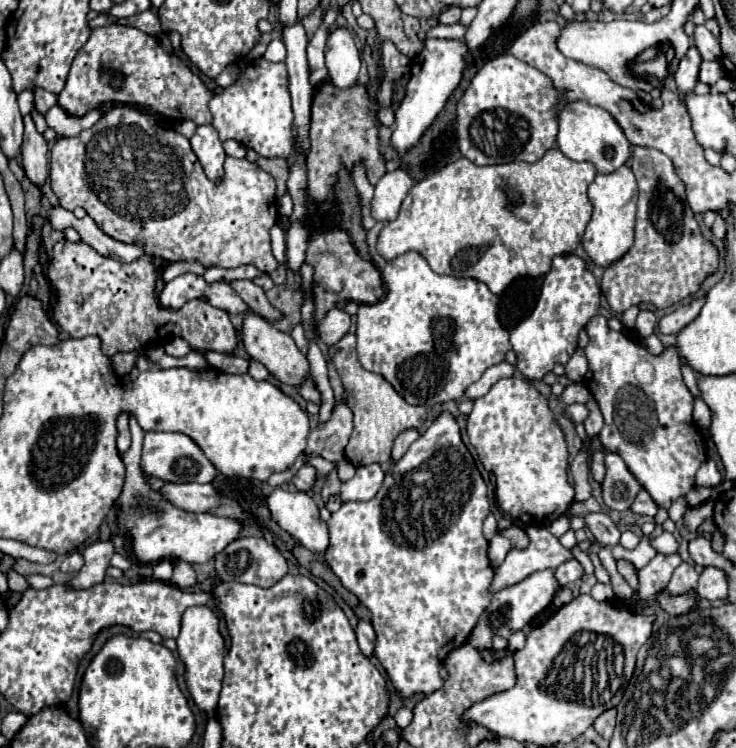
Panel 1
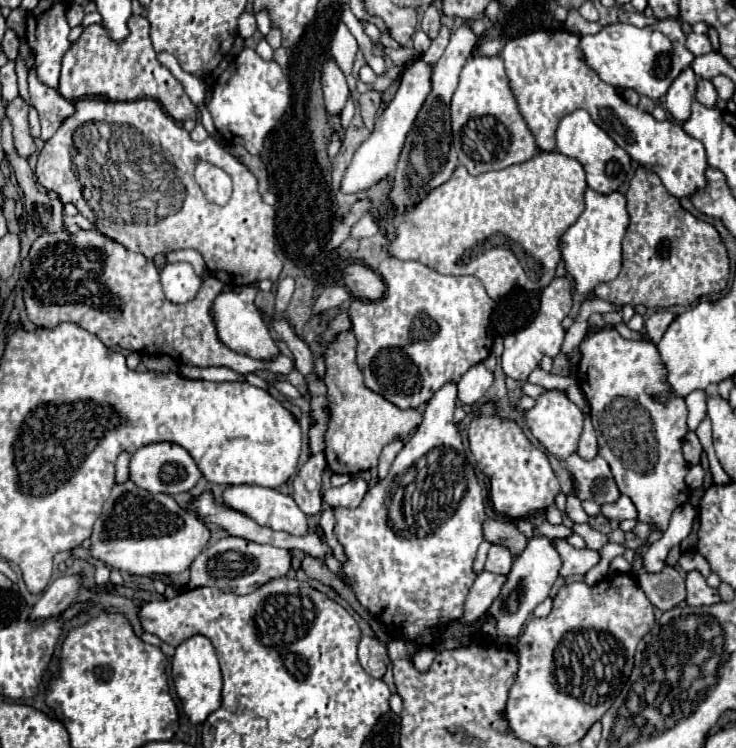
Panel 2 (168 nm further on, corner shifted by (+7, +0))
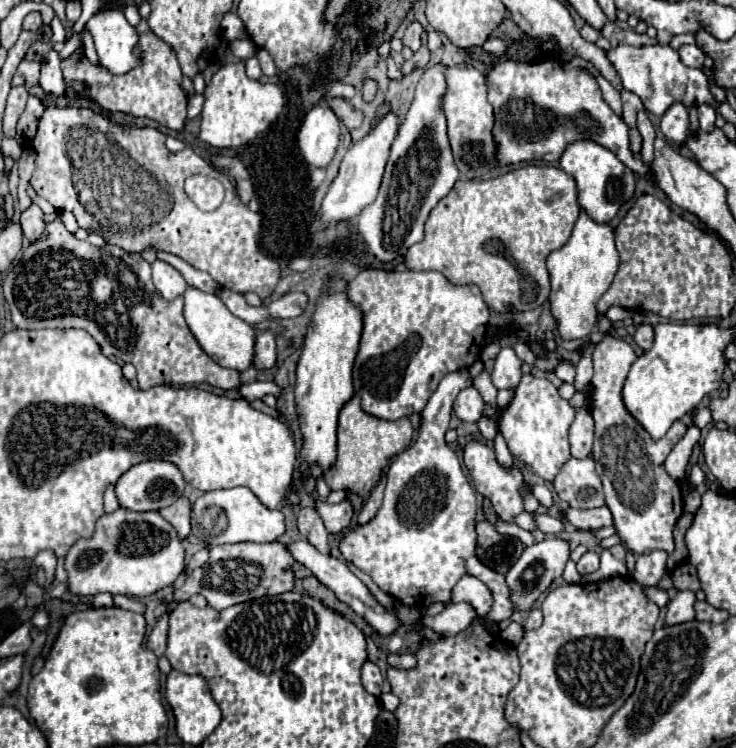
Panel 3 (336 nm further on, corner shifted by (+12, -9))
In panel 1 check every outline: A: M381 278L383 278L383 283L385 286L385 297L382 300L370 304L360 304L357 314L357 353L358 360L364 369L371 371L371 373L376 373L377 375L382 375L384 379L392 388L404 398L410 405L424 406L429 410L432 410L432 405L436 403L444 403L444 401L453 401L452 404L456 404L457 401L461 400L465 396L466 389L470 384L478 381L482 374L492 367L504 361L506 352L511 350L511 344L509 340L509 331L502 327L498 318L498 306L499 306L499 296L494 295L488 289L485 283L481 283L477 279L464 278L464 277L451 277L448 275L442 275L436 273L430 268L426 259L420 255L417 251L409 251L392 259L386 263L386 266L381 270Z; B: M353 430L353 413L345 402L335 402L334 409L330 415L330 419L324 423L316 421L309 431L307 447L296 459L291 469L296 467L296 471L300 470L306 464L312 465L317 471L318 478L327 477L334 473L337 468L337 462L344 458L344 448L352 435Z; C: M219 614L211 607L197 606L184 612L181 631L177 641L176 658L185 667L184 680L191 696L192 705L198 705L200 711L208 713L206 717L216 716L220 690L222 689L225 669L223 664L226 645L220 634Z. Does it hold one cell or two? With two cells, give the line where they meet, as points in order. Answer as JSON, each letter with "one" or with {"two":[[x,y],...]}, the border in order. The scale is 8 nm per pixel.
{"A":"one","B":{"two":[[307,463],[306,460],[310,456],[320,456],[335,463]]},"C":"one"}

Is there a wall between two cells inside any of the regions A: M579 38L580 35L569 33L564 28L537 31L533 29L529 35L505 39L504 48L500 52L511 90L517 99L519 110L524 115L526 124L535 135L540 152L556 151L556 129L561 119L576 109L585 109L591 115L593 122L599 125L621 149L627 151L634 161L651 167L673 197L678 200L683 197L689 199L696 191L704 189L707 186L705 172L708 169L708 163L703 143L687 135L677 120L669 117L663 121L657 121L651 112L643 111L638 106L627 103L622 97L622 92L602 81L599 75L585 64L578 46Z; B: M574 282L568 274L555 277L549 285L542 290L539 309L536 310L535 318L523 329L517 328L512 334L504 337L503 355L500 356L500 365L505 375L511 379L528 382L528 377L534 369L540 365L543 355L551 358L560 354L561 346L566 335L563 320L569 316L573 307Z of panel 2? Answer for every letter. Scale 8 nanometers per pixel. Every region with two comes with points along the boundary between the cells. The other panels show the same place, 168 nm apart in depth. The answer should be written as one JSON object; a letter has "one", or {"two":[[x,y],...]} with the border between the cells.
{"A":"one","B":"one"}

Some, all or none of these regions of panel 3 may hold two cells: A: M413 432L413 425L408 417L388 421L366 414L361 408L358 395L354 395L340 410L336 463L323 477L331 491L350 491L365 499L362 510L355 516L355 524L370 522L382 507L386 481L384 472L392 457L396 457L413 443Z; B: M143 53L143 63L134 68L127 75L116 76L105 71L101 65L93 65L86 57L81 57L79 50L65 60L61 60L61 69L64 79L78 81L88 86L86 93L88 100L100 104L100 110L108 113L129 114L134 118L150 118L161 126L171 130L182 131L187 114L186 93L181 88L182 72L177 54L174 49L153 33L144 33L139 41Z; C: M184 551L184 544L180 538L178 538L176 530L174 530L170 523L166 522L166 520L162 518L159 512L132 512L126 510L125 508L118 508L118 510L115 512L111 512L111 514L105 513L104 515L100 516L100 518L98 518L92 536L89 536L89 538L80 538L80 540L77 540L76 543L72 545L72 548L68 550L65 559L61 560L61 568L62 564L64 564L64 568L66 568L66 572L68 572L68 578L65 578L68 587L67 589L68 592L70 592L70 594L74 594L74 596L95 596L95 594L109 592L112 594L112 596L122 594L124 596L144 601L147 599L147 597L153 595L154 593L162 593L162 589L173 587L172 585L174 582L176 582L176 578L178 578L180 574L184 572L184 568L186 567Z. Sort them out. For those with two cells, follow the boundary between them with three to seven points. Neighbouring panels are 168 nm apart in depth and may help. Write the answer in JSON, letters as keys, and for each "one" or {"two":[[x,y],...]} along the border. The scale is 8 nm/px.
{"A":{"two":[[383,473],[375,486],[366,499]]},"B":"one","C":"one"}

